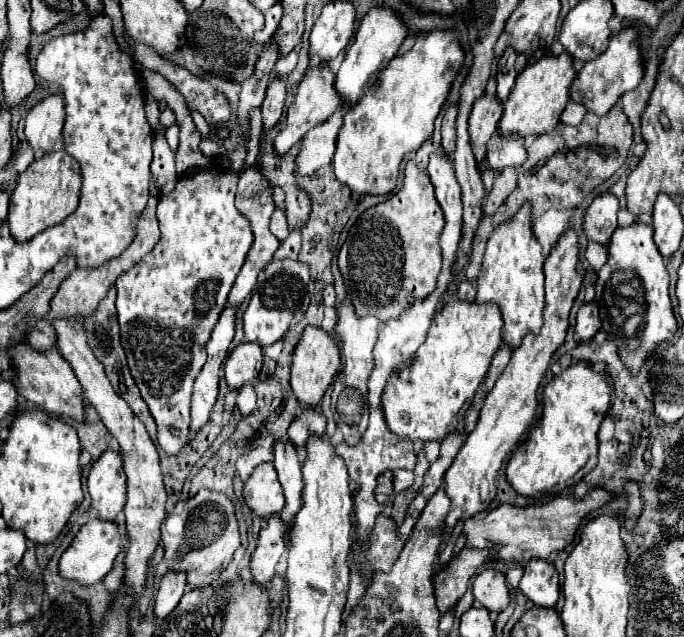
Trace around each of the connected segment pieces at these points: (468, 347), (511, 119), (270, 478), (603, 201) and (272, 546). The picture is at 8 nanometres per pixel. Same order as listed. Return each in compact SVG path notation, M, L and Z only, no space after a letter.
M446 302L432 318L428 336L412 360L388 378L382 392L382 414L388 430L412 442L444 440L450 432L456 432L500 344L502 316L498 316L494 304Z
M562 52L558 56L542 56L542 60L528 64L516 78L516 84L504 102L504 114L500 118L498 128L502 132L518 132L520 136L540 136L550 134L556 124L560 122L560 114L566 108L568 102L568 90L576 76L576 70L572 66L572 56L568 52Z
M270 462L258 464L252 472L252 476L244 484L244 500L250 506L250 510L264 518L268 514L278 514L282 510L284 496L282 486L278 484L276 470Z
M608 192L598 194L584 212L582 230L586 232L588 240L606 246L614 228L618 226L616 224L618 210L620 210L620 206L618 206L616 196L608 194Z
M272 518L258 536L258 546L250 556L250 572L254 582L266 586L276 574L276 564L280 556L288 550L288 542L282 540L282 522Z

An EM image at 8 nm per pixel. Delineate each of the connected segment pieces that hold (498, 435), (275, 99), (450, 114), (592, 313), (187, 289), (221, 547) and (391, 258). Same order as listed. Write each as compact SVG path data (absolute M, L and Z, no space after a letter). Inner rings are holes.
M566 232L556 242L556 246L552 248L544 264L546 304L544 304L544 314L542 314L544 324L542 324L540 334L524 336L522 344L512 352L510 364L506 366L502 376L496 380L494 388L488 392L480 408L476 428L466 436L464 446L460 448L452 466L444 474L444 492L448 494L452 504L446 514L442 536L452 536L452 528L460 520L468 520L474 514L490 506L490 502L496 496L496 476L498 476L498 470L502 468L506 454L512 452L520 444L522 440L520 436L524 436L526 430L532 426L536 406L538 406L538 398L536 398L538 386L544 378L544 372L550 366L552 354L564 342L566 328L568 328L568 314L582 284L582 278L578 276L576 266L578 266L578 238L574 232Z
M272 80L266 92L266 100L262 104L262 130L264 134L270 132L280 116L282 116L282 106L284 106L284 98L286 98L286 84L284 80Z
M448 106L446 114L442 118L442 150L450 158L456 150L456 126L454 126L454 122L456 122L456 108Z
M586 302L578 310L578 324L576 334L582 342L588 342L594 338L594 334L600 330L600 316L598 316L598 304Z
M224 168L178 178L176 188L158 204L158 244L116 280L122 348L140 396L156 422L158 446L166 454L178 454L188 444L194 376L206 364L206 340L250 250L250 224L234 206L236 184L238 174Z
M200 490L196 496L188 498L186 502L178 502L174 506L174 512L162 524L160 538L164 544L162 562L172 572L168 572L160 580L156 592L156 602L154 602L156 620L166 618L176 608L186 590L186 584L190 588L204 588L218 582L220 572L230 564L232 554L240 546L240 532L234 516L234 504L228 496L222 496L220 492ZM182 572L186 574L186 578L182 578Z
M408 160L404 168L402 188L386 202L362 212L356 224L352 224L348 238L340 248L338 266L344 276L346 296L354 304L358 314L376 316L380 322L386 322L390 318L398 318L410 306L410 300L420 300L422 296L428 296L434 290L434 280L438 278L438 272L442 268L438 252L438 232L442 232L442 224L442 208L438 208L438 202L434 200L434 186L430 184L428 174L420 170L416 162Z

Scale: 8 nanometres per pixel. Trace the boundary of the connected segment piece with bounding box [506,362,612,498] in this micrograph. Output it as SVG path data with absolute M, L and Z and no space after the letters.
M576 362L546 384L542 392L542 418L514 450L506 478L518 494L540 498L552 486L570 480L590 456L598 452L598 428L608 414L612 380L606 372L596 372L586 362Z

